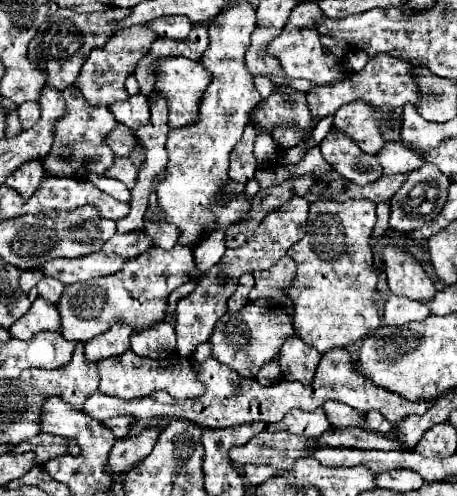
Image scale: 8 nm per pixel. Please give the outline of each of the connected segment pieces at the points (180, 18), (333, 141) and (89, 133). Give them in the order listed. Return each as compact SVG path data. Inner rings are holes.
M176 15L176 17L156 19L156 23L148 23L148 27L152 27L160 37L184 39L184 37L188 37L188 33L192 31L194 23L192 23L188 17L184 17L184 15Z
M330 131L320 143L320 151L334 171L356 185L368 185L382 177L378 159L360 151L360 147L356 147L356 143L352 143L346 135L336 135L336 131Z
M72 85L62 91L64 101L66 101L66 113L64 117L56 123L56 135L54 135L54 145L52 151L44 159L44 167L48 173L56 177L84 177L86 173L98 173L104 175L104 171L112 165L114 155L112 149L106 145L106 135L116 127L116 119L110 113L108 107L104 105L88 105L84 95ZM68 147L72 151L72 157L68 161L60 159L60 149Z

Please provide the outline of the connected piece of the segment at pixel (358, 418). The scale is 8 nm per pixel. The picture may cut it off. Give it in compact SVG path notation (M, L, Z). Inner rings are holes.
M328 401L328 403L324 403L322 409L324 409L330 425L336 425L336 427L356 427L356 425L364 423L364 415L358 413L358 411L352 411L352 407L348 407L344 403Z

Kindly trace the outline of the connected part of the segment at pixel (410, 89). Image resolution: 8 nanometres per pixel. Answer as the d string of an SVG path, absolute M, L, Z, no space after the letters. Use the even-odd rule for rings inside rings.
M380 53L370 57L366 67L358 73L350 73L346 79L334 85L324 85L324 87L314 87L306 93L306 103L312 115L312 123L316 125L324 117L332 117L342 105L348 105L352 101L364 101L374 109L374 119L378 121L378 127L384 135L384 141L400 141L400 121L402 121L402 107L406 103L412 103L414 107L420 101L420 91L418 91L418 81L412 79L414 67L410 63L404 63L402 59L396 59L388 53Z

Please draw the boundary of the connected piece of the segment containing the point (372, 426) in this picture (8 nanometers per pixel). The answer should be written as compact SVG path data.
M378 411L366 413L366 425L370 431L376 431L376 433L390 433L392 431L392 425Z

